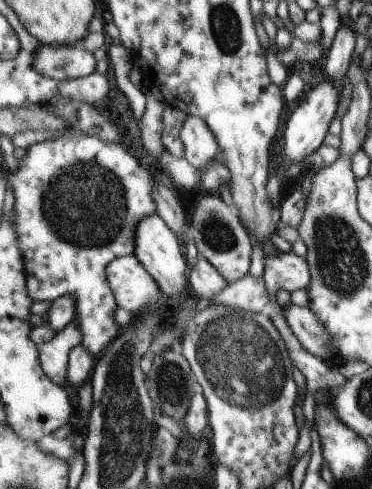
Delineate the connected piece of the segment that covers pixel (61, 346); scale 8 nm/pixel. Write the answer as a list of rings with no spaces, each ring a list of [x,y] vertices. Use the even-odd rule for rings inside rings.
[[[72,320],[65,329],[58,332],[51,343],[39,344],[39,359],[43,371],[57,385],[68,384],[70,353],[83,341],[83,331],[77,323],[79,321]]]

